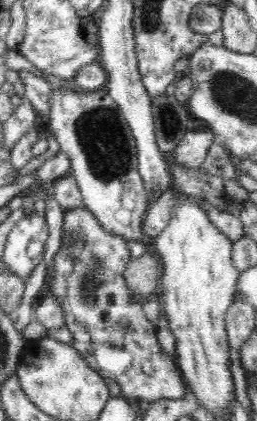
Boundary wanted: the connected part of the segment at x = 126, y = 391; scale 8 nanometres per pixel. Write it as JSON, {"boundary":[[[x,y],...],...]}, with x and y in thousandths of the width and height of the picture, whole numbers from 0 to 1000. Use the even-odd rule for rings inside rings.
{"boundary":[[[331,492],[268,494],[249,508],[245,582],[214,606],[210,663],[179,675],[171,696],[222,710],[253,772],[284,796],[284,827],[335,853],[366,881],[401,898],[444,900],[463,910],[471,941],[537,962],[619,945],[704,948],[732,931],[728,910],[685,862],[681,843],[650,843],[611,808],[607,772],[564,753],[553,713],[514,703],[479,646],[510,625],[502,572],[444,556],[416,556],[377,515]]]}

